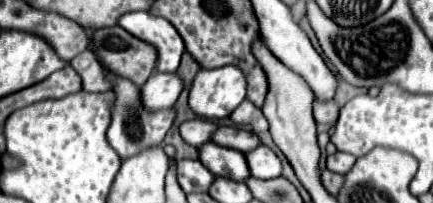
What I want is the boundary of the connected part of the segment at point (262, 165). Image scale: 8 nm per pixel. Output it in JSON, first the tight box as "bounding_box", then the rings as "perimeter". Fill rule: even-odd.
{"bounding_box":[245,145,281,179],"perimeter":[[[265,145],[253,149],[245,155],[247,165],[251,169],[251,175],[257,179],[275,179],[281,175],[281,159]]]}

